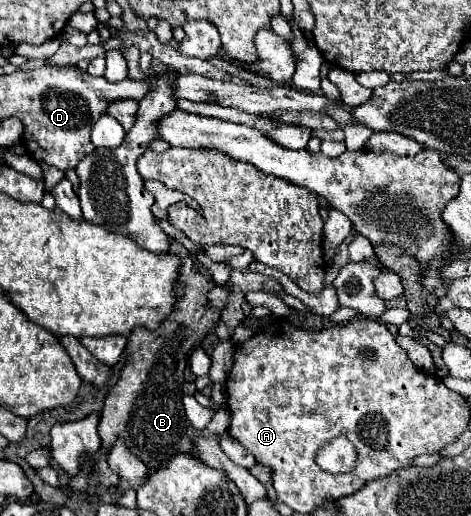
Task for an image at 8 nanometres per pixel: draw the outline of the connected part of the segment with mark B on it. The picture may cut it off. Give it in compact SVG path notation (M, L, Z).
M178 242L170 244L170 252L182 262L174 288L174 310L156 330L144 330L144 326L138 326L130 334L126 346L126 366L122 368L118 384L110 390L104 402L98 424L98 434L106 450L110 450L118 436L124 436L126 444L138 454L138 458L142 458L144 464L150 464L150 470L166 464L176 452L176 446L178 452L192 452L192 438L188 434L188 420L182 406L186 352L190 352L194 344L198 344L216 326L222 314L222 310L210 310L206 306L206 292L214 286L214 282L196 256Z

